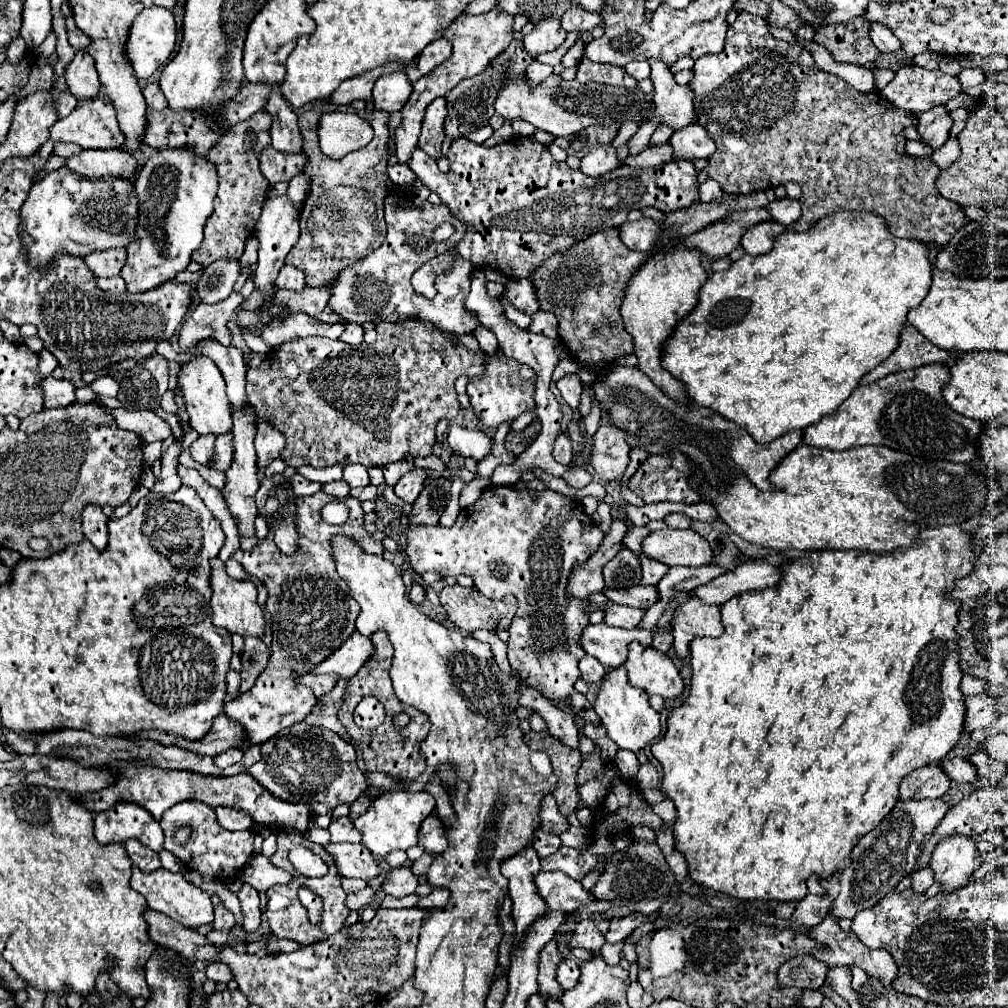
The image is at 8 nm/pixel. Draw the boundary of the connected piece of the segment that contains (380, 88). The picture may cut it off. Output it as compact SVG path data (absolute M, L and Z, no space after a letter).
M405 73L383 75L383 77L377 79L377 83L373 87L375 109L387 111L387 113L401 111L403 105L407 103L407 99L409 99L411 91L413 91L413 87L407 81L407 75Z

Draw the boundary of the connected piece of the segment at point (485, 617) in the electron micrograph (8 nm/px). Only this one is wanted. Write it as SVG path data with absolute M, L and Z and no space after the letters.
M459 583L453 587L443 587L439 597L449 621L465 631L507 629L517 609L517 601L513 597L491 601L475 587L465 589Z

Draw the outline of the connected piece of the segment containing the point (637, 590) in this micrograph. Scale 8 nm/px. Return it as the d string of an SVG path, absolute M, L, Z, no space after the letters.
M635 585L631 589L603 589L601 591L611 603L631 605L639 609L647 609L657 601L657 589L647 585Z

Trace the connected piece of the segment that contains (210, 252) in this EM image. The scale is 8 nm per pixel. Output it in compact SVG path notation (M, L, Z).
M259 111L251 119L231 127L223 135L223 139L219 139L219 143L213 145L207 153L207 159L217 169L219 189L215 195L215 209L205 223L205 239L201 247L193 253L193 261L197 261L203 267L207 267L209 263L221 257L239 259L243 253L245 241L255 231L255 223L261 215L261 207L271 187L263 177L259 169L259 159L257 159L259 149L265 149L267 145L271 145L269 129L271 129L271 115L267 115L267 111Z

